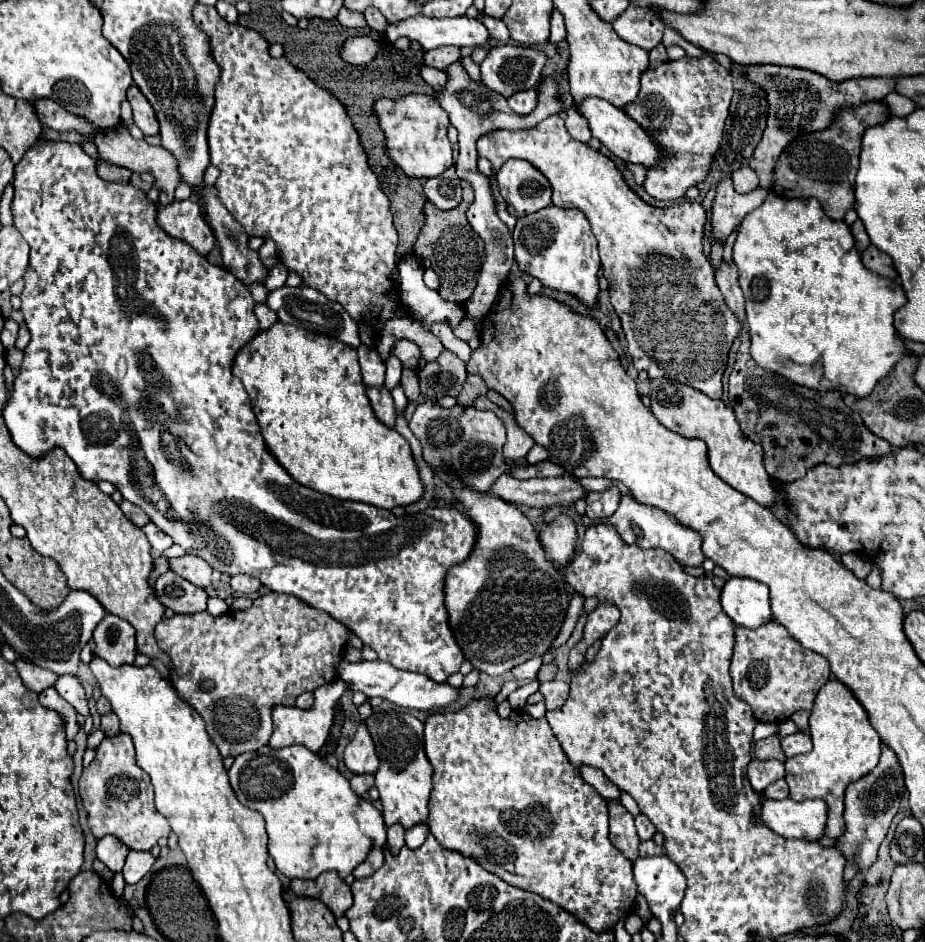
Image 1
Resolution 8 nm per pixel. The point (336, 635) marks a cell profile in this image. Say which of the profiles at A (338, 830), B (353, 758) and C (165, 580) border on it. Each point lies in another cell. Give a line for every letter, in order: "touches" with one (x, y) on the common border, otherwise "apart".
A: touches (246, 751)
B: apart
C: touches (190, 613)

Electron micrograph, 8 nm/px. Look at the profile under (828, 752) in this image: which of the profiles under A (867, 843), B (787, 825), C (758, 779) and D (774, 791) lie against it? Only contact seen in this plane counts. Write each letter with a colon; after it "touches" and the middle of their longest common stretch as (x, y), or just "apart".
A: touches (850, 784)
B: touches (815, 798)
C: touches (784, 769)
D: touches (788, 786)

